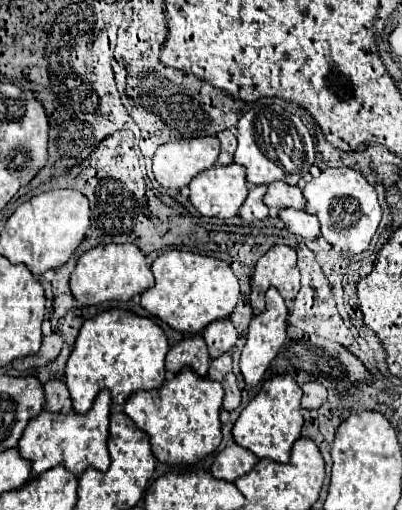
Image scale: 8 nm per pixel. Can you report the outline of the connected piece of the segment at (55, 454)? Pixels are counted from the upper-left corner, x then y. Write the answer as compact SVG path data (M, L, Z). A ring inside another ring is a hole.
M103 389L93 407L87 413L51 413L43 409L23 431L19 439L19 451L25 459L33 461L31 475L41 475L55 465L65 465L69 471L81 475L87 467L95 467L99 471L107 471L109 467L109 453L107 453L107 439L109 439L109 415L111 415L113 399L109 389Z

